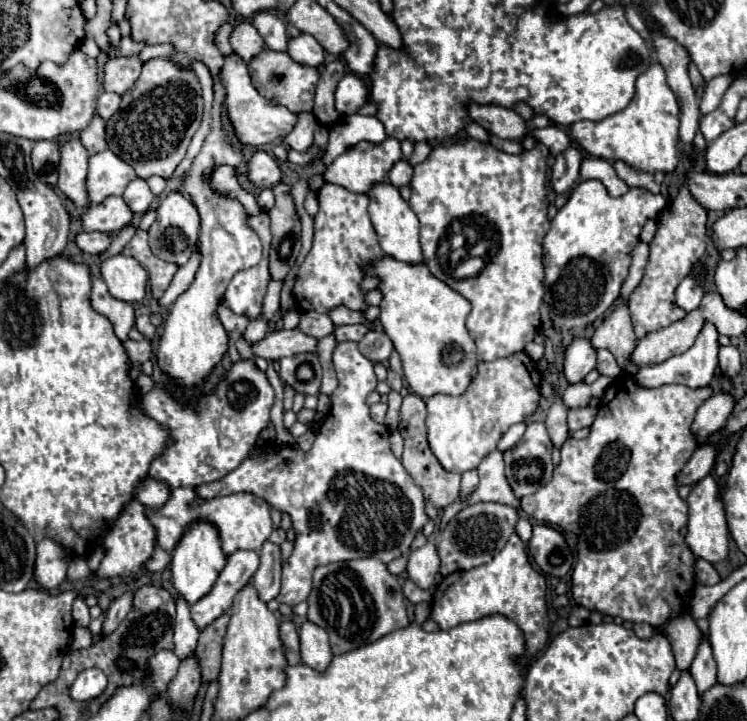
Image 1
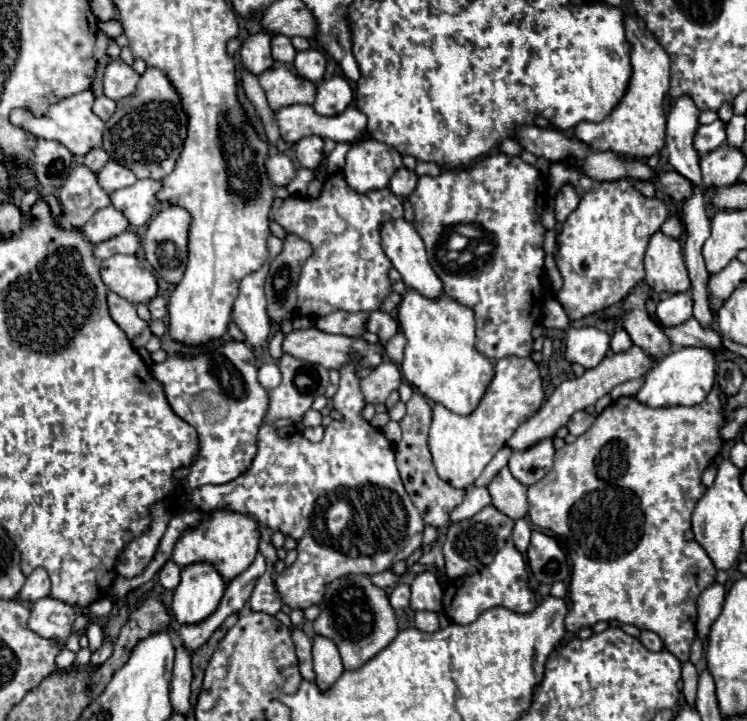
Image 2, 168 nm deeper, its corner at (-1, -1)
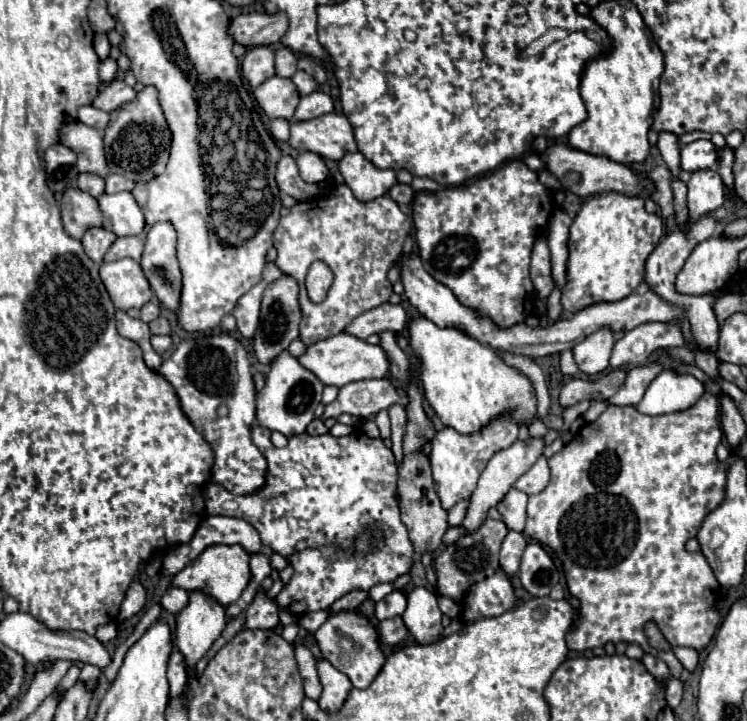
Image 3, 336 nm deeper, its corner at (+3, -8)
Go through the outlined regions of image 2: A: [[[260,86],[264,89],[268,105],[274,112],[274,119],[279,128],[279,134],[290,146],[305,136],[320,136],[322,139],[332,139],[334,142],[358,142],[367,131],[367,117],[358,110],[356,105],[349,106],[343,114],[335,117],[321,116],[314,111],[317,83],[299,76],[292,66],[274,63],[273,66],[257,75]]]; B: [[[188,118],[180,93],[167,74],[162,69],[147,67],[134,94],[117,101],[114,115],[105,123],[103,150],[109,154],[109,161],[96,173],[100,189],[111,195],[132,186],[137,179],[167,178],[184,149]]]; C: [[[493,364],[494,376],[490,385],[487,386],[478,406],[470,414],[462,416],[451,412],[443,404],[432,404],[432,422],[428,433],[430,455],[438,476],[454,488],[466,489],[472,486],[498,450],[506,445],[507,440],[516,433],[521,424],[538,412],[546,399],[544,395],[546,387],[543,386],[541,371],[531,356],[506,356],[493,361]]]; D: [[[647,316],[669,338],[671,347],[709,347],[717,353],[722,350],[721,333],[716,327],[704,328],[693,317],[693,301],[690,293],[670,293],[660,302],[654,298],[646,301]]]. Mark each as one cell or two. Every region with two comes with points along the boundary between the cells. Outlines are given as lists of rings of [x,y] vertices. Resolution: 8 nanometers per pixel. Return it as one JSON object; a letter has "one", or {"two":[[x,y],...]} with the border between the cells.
{"A":{"two":[[312,106],[293,103],[291,105],[283,105],[275,110]]},"B":{"two":[[109,159],[114,159],[126,166],[136,179]]},"C":"one","D":{"two":[[658,302],[655,307],[655,313],[665,325],[674,325],[688,317],[692,317]]}}

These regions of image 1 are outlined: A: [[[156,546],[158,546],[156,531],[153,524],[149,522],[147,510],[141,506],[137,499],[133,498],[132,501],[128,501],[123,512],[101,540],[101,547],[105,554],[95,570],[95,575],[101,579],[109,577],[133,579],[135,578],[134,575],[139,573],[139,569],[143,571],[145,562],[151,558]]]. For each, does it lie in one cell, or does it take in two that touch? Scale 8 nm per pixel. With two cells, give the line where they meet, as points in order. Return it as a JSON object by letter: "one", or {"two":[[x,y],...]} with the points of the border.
{"A":"one"}

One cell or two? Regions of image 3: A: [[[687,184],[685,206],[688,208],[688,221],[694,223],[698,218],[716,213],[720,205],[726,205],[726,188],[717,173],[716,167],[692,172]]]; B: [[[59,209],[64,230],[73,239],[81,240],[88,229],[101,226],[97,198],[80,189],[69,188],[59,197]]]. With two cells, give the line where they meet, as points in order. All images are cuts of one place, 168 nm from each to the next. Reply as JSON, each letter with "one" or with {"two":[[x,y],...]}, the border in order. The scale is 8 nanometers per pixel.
{"A":"one","B":"one"}

